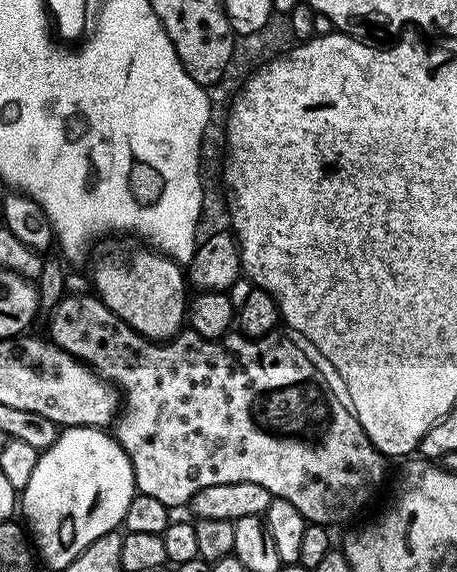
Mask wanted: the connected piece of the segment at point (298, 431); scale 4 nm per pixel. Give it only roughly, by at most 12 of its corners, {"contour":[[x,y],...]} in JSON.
{"contour":[[98,295],[49,339],[121,393],[168,510],[257,482],[353,519],[388,461],[273,331],[151,340]]}

